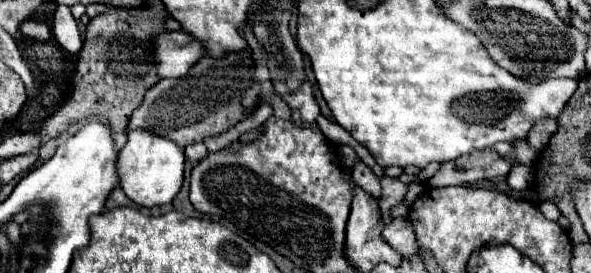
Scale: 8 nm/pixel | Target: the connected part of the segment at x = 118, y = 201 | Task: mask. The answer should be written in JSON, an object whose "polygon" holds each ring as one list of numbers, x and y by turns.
{"polygon":[[116,187,116,189,110,193,108,201,106,201,106,209,116,209,116,207,132,207,132,209,140,209,140,205,136,205,132,199,128,199,120,187]]}

